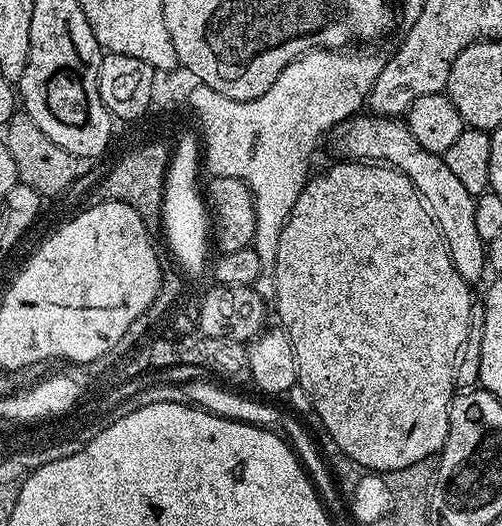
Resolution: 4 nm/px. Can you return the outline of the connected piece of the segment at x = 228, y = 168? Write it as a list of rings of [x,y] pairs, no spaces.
[[[316,49],[293,61],[269,85],[261,97],[237,101],[217,93],[217,89],[201,86],[189,100],[189,108],[199,122],[202,162],[212,176],[237,177],[249,185],[257,213],[254,248],[261,261],[261,273],[255,282],[255,292],[265,301],[274,300],[275,262],[281,229],[301,197],[309,178],[307,166],[319,138],[334,130],[352,115],[364,110],[367,94],[381,73],[384,56],[350,55],[347,49]]]

